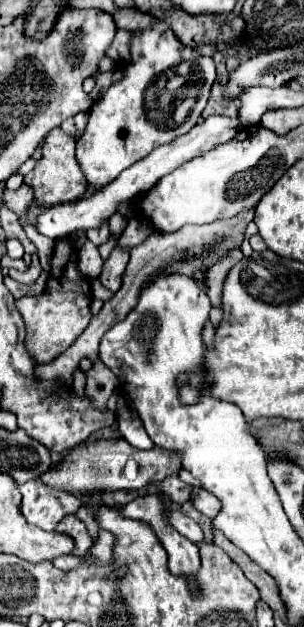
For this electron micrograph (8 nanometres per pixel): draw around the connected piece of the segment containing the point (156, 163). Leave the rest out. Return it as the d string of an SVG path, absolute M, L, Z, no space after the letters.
M208 116L202 124L196 124L188 134L178 136L172 144L168 146L160 146L158 150L150 152L146 158L142 158L140 162L136 162L134 166L130 166L128 170L124 170L114 182L106 184L102 190L94 192L88 198L82 198L74 204L60 204L60 206L52 206L50 210L46 210L44 214L38 216L38 232L48 236L48 238L64 238L66 234L70 234L72 230L90 230L90 228L100 228L102 224L106 224L110 220L110 216L118 210L120 204L130 202L134 196L148 192L160 178L164 178L166 174L170 174L174 168L178 168L182 162L202 156L208 150L212 150L218 144L228 142L240 128L244 128L244 124L240 124L236 118L226 118L226 116Z

